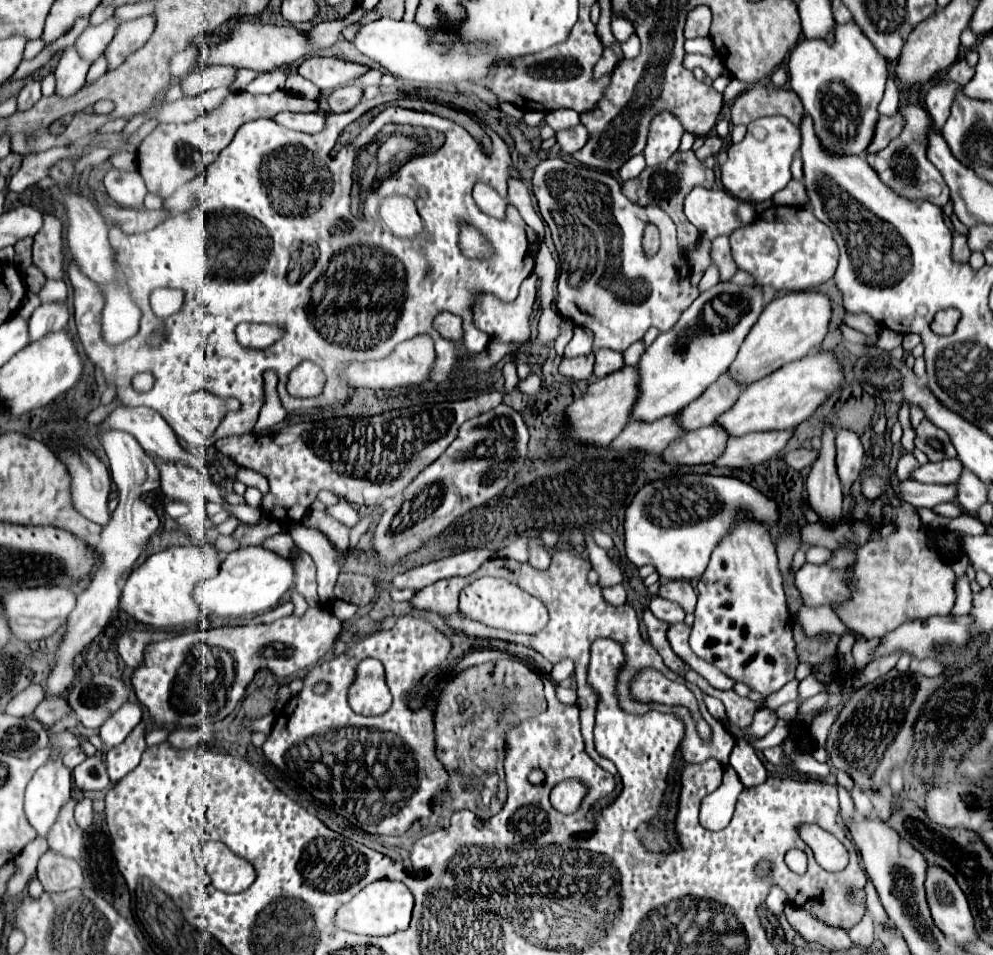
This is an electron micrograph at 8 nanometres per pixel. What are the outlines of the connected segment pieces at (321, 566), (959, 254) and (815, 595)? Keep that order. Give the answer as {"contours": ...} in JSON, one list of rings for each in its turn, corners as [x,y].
{"contours":[[[[299,525],[299,527],[295,527],[295,531],[291,531],[291,535],[293,535],[297,547],[303,549],[305,553],[309,553],[317,565],[317,579],[319,579],[317,593],[319,593],[321,603],[333,601],[333,590],[340,573],[337,562],[339,551],[317,529],[307,529],[307,527]]],[[[953,231],[953,251],[951,251],[951,259],[955,263],[967,263],[969,261],[969,247],[967,247],[967,241],[965,241],[965,235],[955,235]]],[[[851,547],[851,551],[833,551],[833,555],[835,557],[825,565],[805,563],[797,571],[795,583],[803,595],[805,605],[821,607],[829,603],[839,603],[839,599],[843,599],[843,583],[835,579],[833,571],[835,567],[847,567],[847,563],[851,563],[857,553],[855,547]]]]}

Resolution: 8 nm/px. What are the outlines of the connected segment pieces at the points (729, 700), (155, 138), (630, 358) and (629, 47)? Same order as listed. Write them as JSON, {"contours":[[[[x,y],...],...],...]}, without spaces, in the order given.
{"contours":[[[[691,671],[691,683],[699,685],[707,695],[717,697],[719,701],[723,701],[725,711],[727,711],[727,723],[729,725],[737,725],[737,727],[747,727],[753,719],[753,713],[757,711],[755,703],[749,701],[747,697],[739,697],[735,691],[721,691],[721,689],[713,689],[705,679],[701,679],[701,675]]],[[[247,91],[241,93],[229,93],[223,103],[213,111],[203,111],[195,121],[189,123],[159,123],[141,143],[137,161],[139,161],[139,173],[145,179],[147,191],[159,195],[161,199],[167,199],[173,195],[177,185],[183,185],[191,179],[195,179],[197,173],[201,173],[205,167],[209,167],[219,151],[223,151],[235,137],[237,129],[247,123],[261,117],[273,117],[279,111],[299,111],[299,113],[311,113],[319,111],[317,101],[303,99],[295,93],[287,91],[275,91],[271,95],[251,95]]],[[[637,341],[637,343],[633,343],[623,355],[625,355],[625,361],[627,361],[627,365],[631,365],[631,367],[635,367],[635,363],[639,361],[639,355],[645,351],[645,345],[643,345],[643,341]]],[[[631,35],[621,47],[623,47],[625,59],[633,59],[635,55],[639,55],[639,37],[637,35]]]]}

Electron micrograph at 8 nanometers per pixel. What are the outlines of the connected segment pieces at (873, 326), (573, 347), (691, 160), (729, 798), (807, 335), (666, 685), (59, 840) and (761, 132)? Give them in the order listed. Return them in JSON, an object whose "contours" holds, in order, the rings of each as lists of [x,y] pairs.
{"contours":[[[[845,311],[845,319],[843,319],[849,327],[853,327],[853,329],[857,329],[857,331],[861,331],[861,333],[865,333],[865,335],[871,335],[871,337],[877,337],[877,333],[881,331],[881,327],[879,327],[879,323],[875,323],[867,313],[849,313],[849,311]]],[[[575,327],[573,339],[565,347],[565,357],[577,357],[587,355],[593,351],[593,333],[585,327]]],[[[685,151],[685,153],[675,153],[671,155],[669,161],[655,165],[655,167],[645,167],[643,175],[625,181],[623,183],[623,193],[637,205],[645,207],[645,205],[657,205],[661,207],[677,225],[677,239],[681,247],[693,245],[699,241],[699,229],[695,225],[689,223],[689,219],[683,213],[683,199],[685,195],[695,187],[695,185],[703,185],[703,187],[713,187],[715,183],[715,173],[713,169],[709,169],[705,163],[701,163],[693,151]]],[[[727,767],[721,787],[711,795],[707,795],[701,805],[701,825],[711,831],[723,829],[733,815],[735,799],[741,791],[743,791],[743,783],[739,781],[735,769]]],[[[799,291],[787,293],[783,297],[773,299],[761,313],[759,321],[751,327],[743,345],[727,375],[735,379],[739,387],[745,387],[757,379],[763,379],[777,371],[779,367],[803,359],[809,351],[813,351],[829,331],[831,321],[831,301],[823,293],[815,291]]],[[[643,667],[635,673],[635,677],[629,685],[629,691],[631,691],[633,701],[639,701],[639,703],[661,703],[661,705],[669,705],[669,707],[687,707],[691,717],[695,719],[699,737],[703,741],[711,739],[711,729],[699,715],[697,699],[683,683],[669,681],[657,669]]],[[[69,799],[61,811],[57,821],[51,827],[51,833],[47,835],[49,847],[61,855],[81,859],[83,853],[83,831],[79,831],[75,819],[73,819],[73,809],[77,805],[77,799]]],[[[761,117],[755,119],[751,125],[747,125],[747,133],[743,137],[741,143],[735,143],[727,149],[727,163],[721,167],[721,181],[725,185],[725,189],[735,195],[737,199],[749,201],[751,205],[761,203],[765,199],[771,199],[777,191],[781,191],[789,181],[791,181],[791,161],[795,151],[801,145],[801,131],[799,127],[795,127],[787,117]]]]}

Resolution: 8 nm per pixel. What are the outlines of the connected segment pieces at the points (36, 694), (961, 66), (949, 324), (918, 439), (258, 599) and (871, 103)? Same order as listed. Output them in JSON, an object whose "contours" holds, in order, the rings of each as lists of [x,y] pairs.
{"contours":[[[[29,685],[19,695],[15,695],[15,699],[7,705],[7,713],[15,715],[15,717],[29,717],[29,715],[33,715],[35,707],[43,699],[45,699],[43,687],[41,685]]],[[[959,59],[951,69],[947,69],[947,73],[941,77],[941,81],[955,81],[961,87],[975,75],[975,69],[967,65],[965,59]]],[[[949,307],[949,309],[941,309],[933,323],[931,323],[931,329],[937,333],[937,335],[951,335],[955,331],[955,325],[957,321],[961,319],[961,313],[955,309],[955,307]]],[[[923,419],[919,427],[915,429],[915,447],[921,449],[929,461],[941,461],[941,459],[955,459],[957,451],[953,449],[951,441],[947,439],[947,433],[943,433],[939,427],[933,423],[927,423]]],[[[241,547],[229,553],[221,565],[219,573],[211,579],[203,579],[193,589],[193,599],[197,607],[207,617],[243,617],[243,615],[259,615],[277,605],[283,593],[289,591],[293,583],[293,567],[283,557],[273,555],[273,551],[265,547]]],[[[855,21],[843,25],[835,23],[833,43],[827,43],[825,39],[801,39],[793,47],[787,67],[789,67],[791,89],[801,97],[805,111],[813,117],[815,129],[819,131],[819,139],[823,139],[823,145],[831,151],[861,155],[871,143],[871,133],[875,131],[875,123],[879,119],[877,105],[883,97],[887,81],[887,61],[875,49],[875,45],[865,37],[863,29]]]]}

